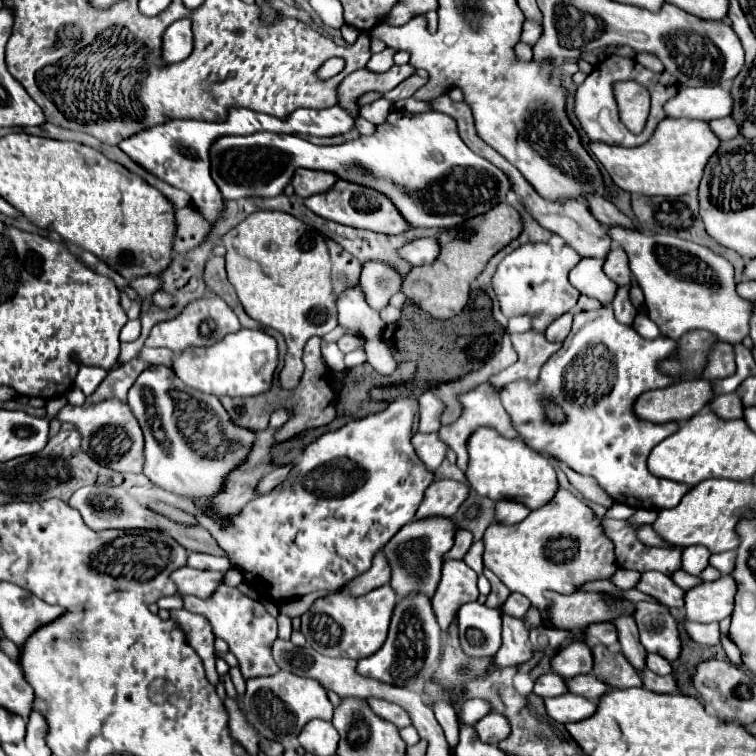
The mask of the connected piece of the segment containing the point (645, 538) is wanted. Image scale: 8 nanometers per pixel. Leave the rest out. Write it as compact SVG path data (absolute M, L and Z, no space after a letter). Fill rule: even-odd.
M650 525L642 527L638 535L640 535L640 539L642 539L644 545L650 545L650 547L672 547L672 545L668 545L668 543L650 527Z

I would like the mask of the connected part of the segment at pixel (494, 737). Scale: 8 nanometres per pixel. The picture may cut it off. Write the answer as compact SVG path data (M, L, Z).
M490 713L488 717L480 719L476 725L476 731L484 743L498 745L502 739L510 735L510 721L502 713Z

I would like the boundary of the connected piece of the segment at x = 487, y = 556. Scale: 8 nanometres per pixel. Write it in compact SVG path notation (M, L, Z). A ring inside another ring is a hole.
M560 489L560 493L556 493L556 497L548 505L530 511L530 515L516 525L489 525L484 533L484 545L484 567L490 569L510 591L526 595L532 601L532 605L536 605L536 609L540 611L548 607L548 599L544 597L546 591L574 593L588 581L610 579L618 569L614 557L614 543L604 535L602 521L584 501L580 501L566 489Z

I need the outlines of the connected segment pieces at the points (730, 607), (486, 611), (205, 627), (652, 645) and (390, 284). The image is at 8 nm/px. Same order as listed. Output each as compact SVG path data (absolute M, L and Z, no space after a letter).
M722 575L720 581L700 583L686 593L686 619L698 623L722 621L734 611L734 595L738 591L736 581L730 575Z
M478 601L458 609L458 631L462 649L470 657L492 657L502 645L502 617Z
M170 611L170 617L180 623L186 631L188 643L192 645L192 649L200 655L204 669L206 669L206 677L212 685L218 683L218 673L214 667L216 661L216 649L214 649L214 633L212 633L212 625L204 615L196 615L190 611Z
M652 601L636 603L634 619L640 629L640 641L648 653L658 653L668 661L678 659L682 643L680 643L678 623L670 615L668 607Z
M366 261L362 265L360 275L360 289L364 293L366 303L374 311L382 311L388 307L390 297L402 291L404 275L400 275L394 267L382 263L382 261Z

